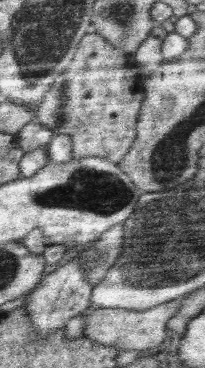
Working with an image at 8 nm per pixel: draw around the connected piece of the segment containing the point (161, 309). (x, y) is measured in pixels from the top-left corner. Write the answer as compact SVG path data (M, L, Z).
M179 298L144 310L94 307L89 310L87 326L84 328L82 337L106 346L117 346L123 352L131 349L140 352L158 347L159 343L164 343L163 339L167 337L165 323L181 309L181 306L183 306L183 299Z

